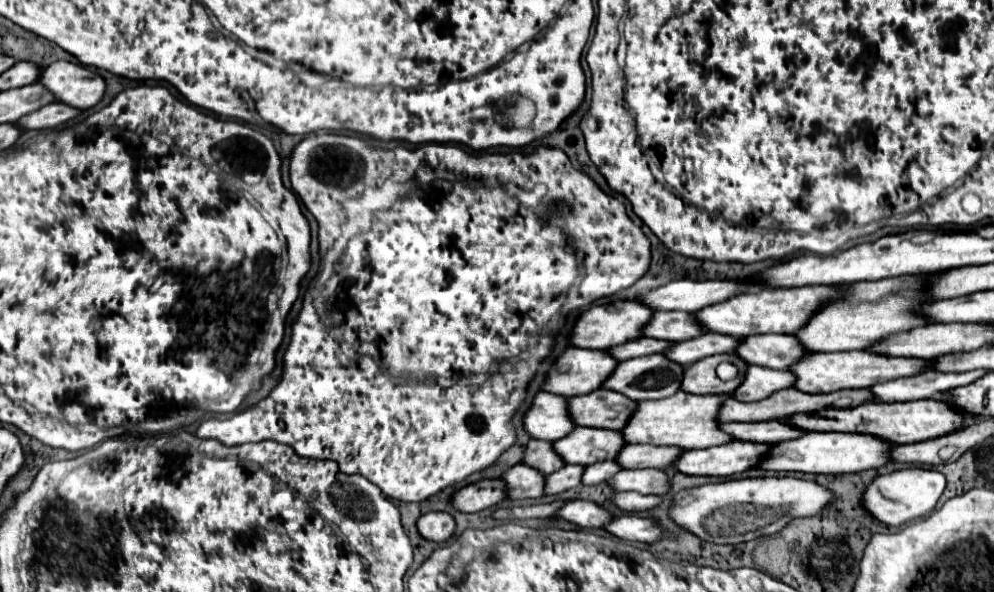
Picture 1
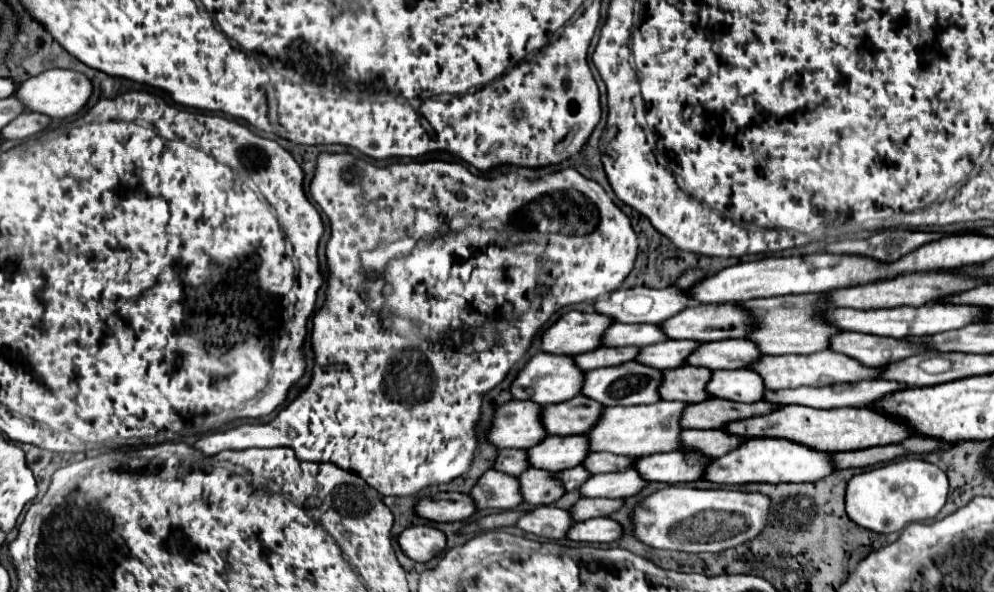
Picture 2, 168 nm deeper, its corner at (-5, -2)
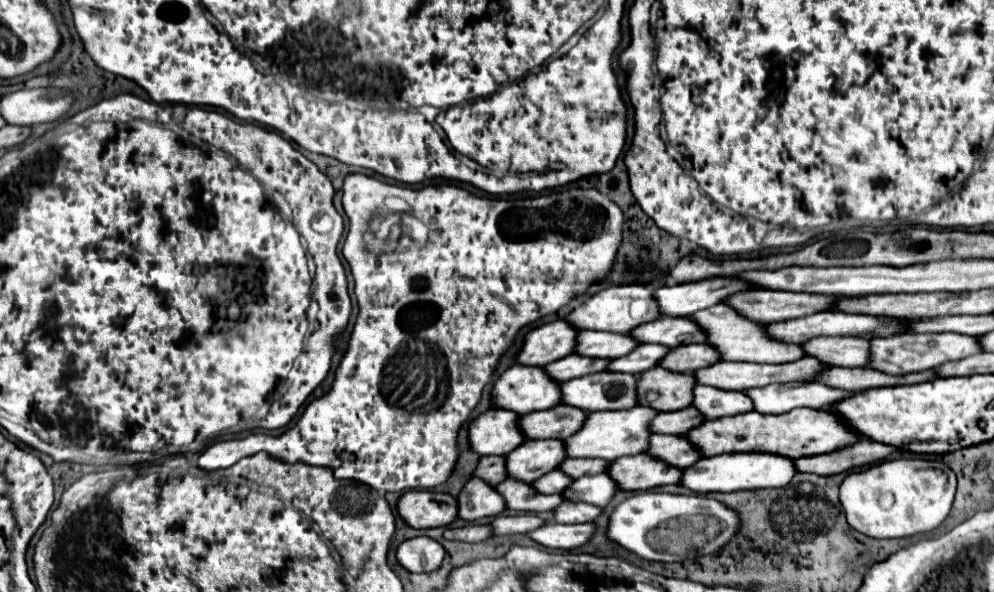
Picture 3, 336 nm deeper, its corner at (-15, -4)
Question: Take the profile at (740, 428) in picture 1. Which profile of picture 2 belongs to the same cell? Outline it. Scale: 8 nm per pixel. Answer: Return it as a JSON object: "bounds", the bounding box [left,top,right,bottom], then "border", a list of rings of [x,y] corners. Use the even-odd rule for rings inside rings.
{"bounds":[682,429,748,457],"border":[[[684,429],[682,431],[682,443],[684,451],[702,451],[710,457],[722,457],[728,451],[734,451],[748,439],[740,435],[732,435],[724,429]]]}

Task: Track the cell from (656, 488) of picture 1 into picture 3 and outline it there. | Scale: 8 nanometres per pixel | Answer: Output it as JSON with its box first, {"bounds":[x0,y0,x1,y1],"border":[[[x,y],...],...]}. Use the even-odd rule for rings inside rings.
{"bounds":[562,473,618,507],"border":[[[600,473],[600,475],[592,475],[592,477],[574,479],[562,491],[562,497],[566,501],[574,501],[574,503],[582,501],[582,503],[590,503],[596,507],[604,507],[616,491],[618,491],[616,483],[606,473]]]}

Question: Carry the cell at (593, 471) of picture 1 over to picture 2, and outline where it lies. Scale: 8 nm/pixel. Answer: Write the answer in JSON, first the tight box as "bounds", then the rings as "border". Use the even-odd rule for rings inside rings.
{"bounds":[558,467,592,491],"border":[[[574,467],[574,469],[570,469],[570,471],[562,471],[562,473],[558,473],[560,477],[560,481],[564,483],[564,487],[566,487],[566,491],[574,491],[574,489],[580,489],[580,485],[584,485],[592,475],[590,475],[590,471],[586,469],[586,467]]]}

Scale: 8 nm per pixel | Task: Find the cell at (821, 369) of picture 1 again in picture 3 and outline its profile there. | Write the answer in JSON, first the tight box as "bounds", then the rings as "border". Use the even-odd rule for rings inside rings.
{"bounds":[694,357,826,391],"border":[[[802,357],[794,363],[784,363],[784,365],[760,365],[760,363],[730,363],[730,361],[718,361],[710,367],[698,369],[694,375],[696,385],[710,385],[710,387],[718,387],[724,391],[742,391],[748,387],[764,387],[770,383],[790,383],[790,381],[810,381],[812,373],[826,369],[824,365],[820,365],[820,361],[816,361],[814,357]]]}

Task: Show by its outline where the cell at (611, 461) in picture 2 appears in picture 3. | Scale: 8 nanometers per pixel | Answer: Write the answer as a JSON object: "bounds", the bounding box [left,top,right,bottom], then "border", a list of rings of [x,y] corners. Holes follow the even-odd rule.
{"bounds":[560,459,608,479],"border":[[[566,459],[560,463],[560,469],[564,475],[578,479],[584,475],[598,475],[606,471],[608,461],[600,461],[600,459]]]}

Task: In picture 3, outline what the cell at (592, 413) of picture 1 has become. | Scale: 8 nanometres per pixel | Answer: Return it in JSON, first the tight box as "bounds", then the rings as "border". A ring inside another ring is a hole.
{"bounds":[518,405,586,439],"border":[[[556,405],[546,411],[534,411],[528,415],[522,415],[518,419],[518,429],[524,433],[526,439],[534,437],[560,437],[566,439],[580,425],[584,423],[586,413],[580,413],[580,409],[572,409],[570,405]]]}

